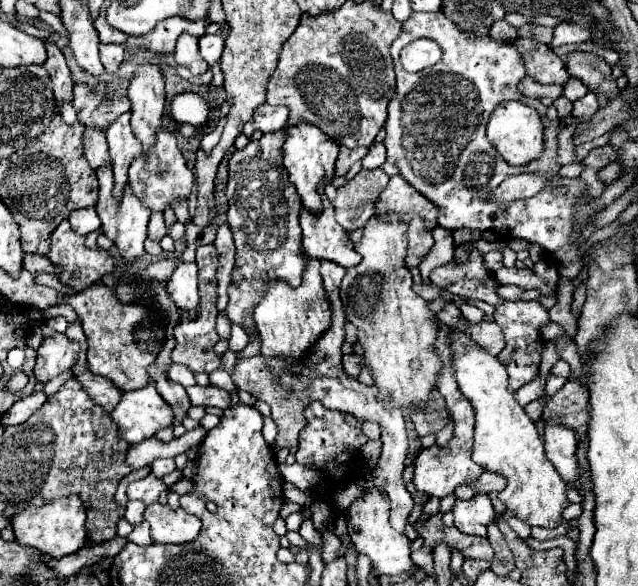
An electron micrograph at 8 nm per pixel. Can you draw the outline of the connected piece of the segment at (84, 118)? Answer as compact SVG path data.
M74 85L74 109L78 113L78 121L84 127L96 127L106 131L112 121L116 121L122 113L130 111L130 99L114 99L112 103L104 103L104 99L90 91L88 85Z

